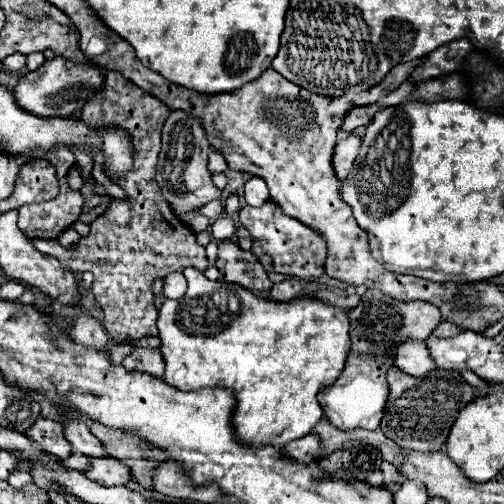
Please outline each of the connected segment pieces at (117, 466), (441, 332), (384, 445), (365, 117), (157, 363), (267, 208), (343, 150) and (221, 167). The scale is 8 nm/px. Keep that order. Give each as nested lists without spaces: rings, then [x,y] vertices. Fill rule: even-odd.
[[[90,458],[90,466],[84,472],[90,480],[104,486],[124,486],[132,478],[130,468],[116,458]]]
[[[440,322],[438,328],[434,330],[434,336],[438,338],[450,338],[450,336],[456,336],[460,330],[456,324],[450,324],[450,322]]]
[[[322,418],[314,430],[312,430],[320,440],[322,440],[322,456],[316,456],[316,460],[322,460],[330,452],[338,452],[340,448],[360,448],[360,446],[374,446],[380,452],[386,452],[386,460],[398,464],[404,456],[398,454],[400,448],[392,440],[388,440],[380,430],[354,430],[354,432],[342,432],[330,424],[330,420]]]
[[[360,106],[360,108],[352,108],[346,118],[344,118],[344,132],[354,132],[360,126],[366,126],[374,114],[376,114],[376,106]]]
[[[134,348],[134,352],[124,358],[122,366],[128,372],[138,370],[138,372],[146,372],[156,378],[164,374],[164,360],[158,348]]]
[[[266,200],[262,206],[244,206],[240,208],[240,222],[250,230],[252,234],[252,254],[256,260],[262,254],[268,254],[272,258],[274,272],[280,274],[292,274],[296,278],[314,280],[324,274],[322,264],[326,262],[326,240],[318,236],[312,228],[306,228],[302,222],[286,216],[274,200]]]
[[[350,134],[348,138],[336,142],[332,164],[334,164],[334,174],[338,176],[338,180],[344,180],[346,178],[348,170],[352,168],[354,160],[358,156],[360,144],[362,144],[362,140],[358,136],[354,136],[354,134]]]
[[[210,152],[210,156],[208,156],[208,170],[210,170],[210,174],[218,174],[218,172],[226,172],[228,170],[228,164],[222,158],[220,152]]]

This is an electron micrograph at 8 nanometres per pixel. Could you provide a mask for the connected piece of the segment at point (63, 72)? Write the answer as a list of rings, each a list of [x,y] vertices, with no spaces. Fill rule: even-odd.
[[[56,56],[52,60],[46,60],[38,70],[24,74],[20,82],[12,88],[12,92],[14,100],[18,100],[18,106],[26,108],[26,112],[34,112],[34,116],[68,118],[74,110],[80,110],[90,96],[98,94],[102,86],[104,78],[98,68],[90,64],[74,64],[66,58]]]

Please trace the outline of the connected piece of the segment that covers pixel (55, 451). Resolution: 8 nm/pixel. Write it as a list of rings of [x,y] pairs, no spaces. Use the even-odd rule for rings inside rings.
[[[38,418],[36,424],[30,426],[30,432],[26,432],[26,436],[28,436],[30,440],[34,440],[44,452],[50,452],[52,456],[68,458],[70,452],[72,452],[72,446],[70,446],[70,442],[64,438],[62,424],[60,424],[60,422]]]

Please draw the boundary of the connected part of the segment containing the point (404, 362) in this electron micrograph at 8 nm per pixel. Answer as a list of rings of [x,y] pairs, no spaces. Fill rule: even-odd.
[[[406,340],[394,354],[394,364],[398,370],[410,376],[426,376],[434,368],[434,360],[428,354],[428,348],[422,340]]]

